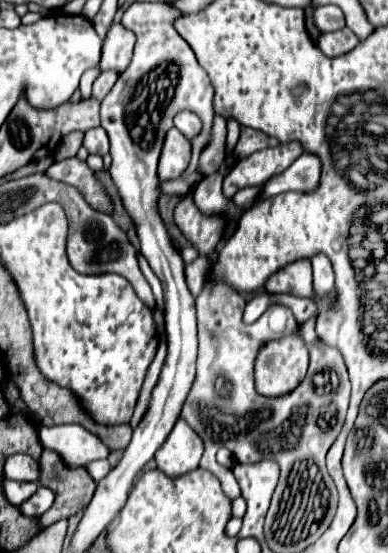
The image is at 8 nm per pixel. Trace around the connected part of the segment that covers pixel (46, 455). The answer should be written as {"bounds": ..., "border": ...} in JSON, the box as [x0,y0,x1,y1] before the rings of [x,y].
{"bounds":[39,448,95,526],"border":[[[45,448],[41,454],[41,478],[43,486],[49,486],[55,492],[53,506],[39,518],[41,526],[49,526],[61,518],[69,518],[79,510],[87,508],[95,492],[95,480],[87,474],[85,468],[69,468],[63,464],[63,458]]]}

